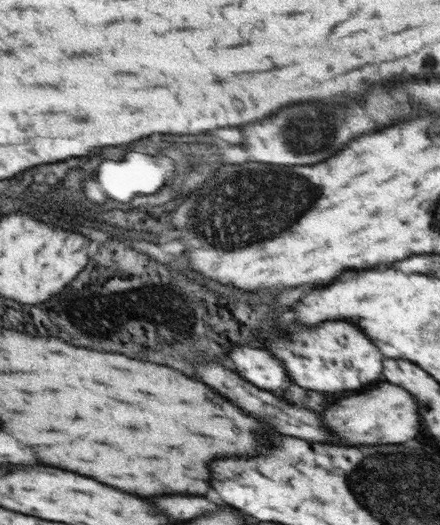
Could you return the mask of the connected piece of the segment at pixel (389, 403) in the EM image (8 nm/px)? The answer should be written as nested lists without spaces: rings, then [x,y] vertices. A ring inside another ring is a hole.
[[[383,380],[377,388],[371,388],[363,394],[343,398],[329,408],[323,410],[323,420],[337,436],[341,436],[341,444],[355,446],[359,444],[395,444],[405,442],[417,436],[421,430],[419,404],[408,390],[401,386],[393,386],[392,383]]]

